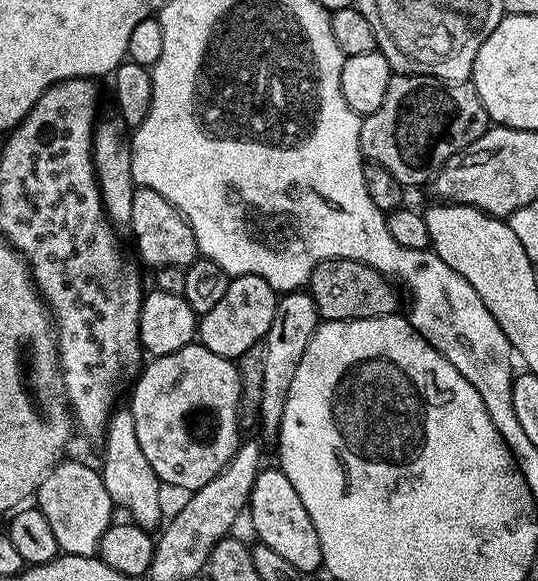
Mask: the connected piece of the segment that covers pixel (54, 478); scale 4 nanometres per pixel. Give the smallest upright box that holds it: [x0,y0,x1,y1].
[36,461,116,556]

